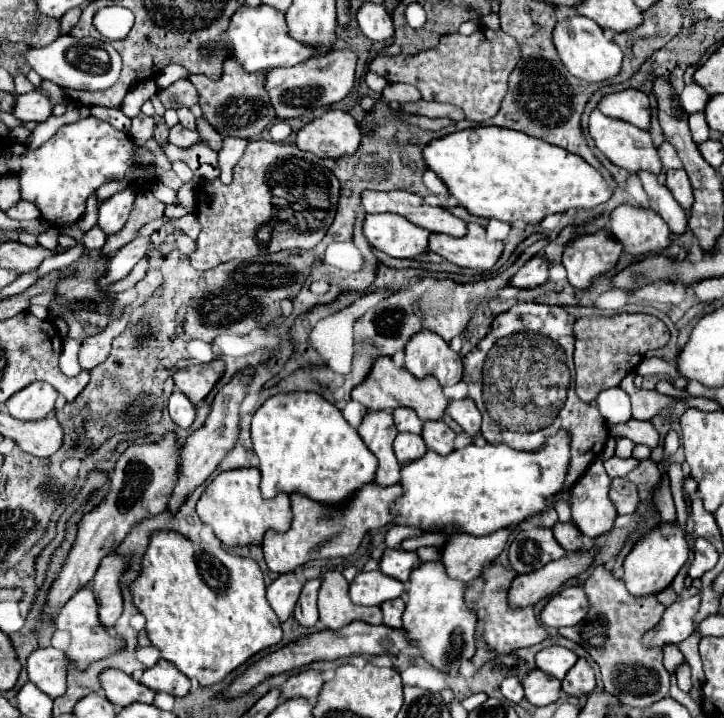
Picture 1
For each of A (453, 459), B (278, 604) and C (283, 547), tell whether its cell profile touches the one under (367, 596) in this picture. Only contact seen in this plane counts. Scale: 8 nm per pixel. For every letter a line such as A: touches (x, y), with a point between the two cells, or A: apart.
A: apart
B: apart
C: apart

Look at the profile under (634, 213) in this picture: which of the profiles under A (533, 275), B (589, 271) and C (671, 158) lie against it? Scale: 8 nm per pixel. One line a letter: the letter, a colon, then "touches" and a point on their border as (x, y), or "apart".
A: apart
B: touches (615, 238)
C: apart

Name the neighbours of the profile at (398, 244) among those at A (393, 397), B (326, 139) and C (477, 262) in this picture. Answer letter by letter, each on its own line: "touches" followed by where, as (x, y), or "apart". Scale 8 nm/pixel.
A: apart
B: apart
C: touches (430, 240)

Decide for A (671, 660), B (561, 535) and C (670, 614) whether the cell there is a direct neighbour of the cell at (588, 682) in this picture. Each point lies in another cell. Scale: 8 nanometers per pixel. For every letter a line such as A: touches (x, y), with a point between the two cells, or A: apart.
A: apart
B: apart
C: apart

